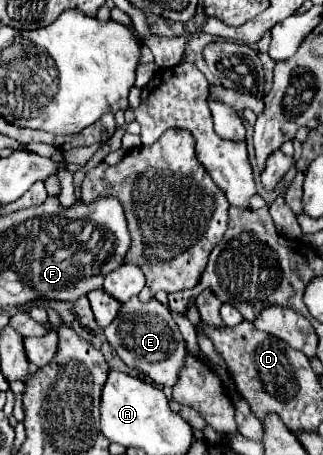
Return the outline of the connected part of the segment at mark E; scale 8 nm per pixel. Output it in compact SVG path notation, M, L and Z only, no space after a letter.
M139 297L129 299L121 305L117 317L111 321L111 325L105 329L105 337L111 343L111 347L117 351L117 355L131 367L149 377L155 385L161 387L173 387L177 381L177 375L181 371L181 365L185 361L185 341L165 305L159 301L147 301L143 303Z

